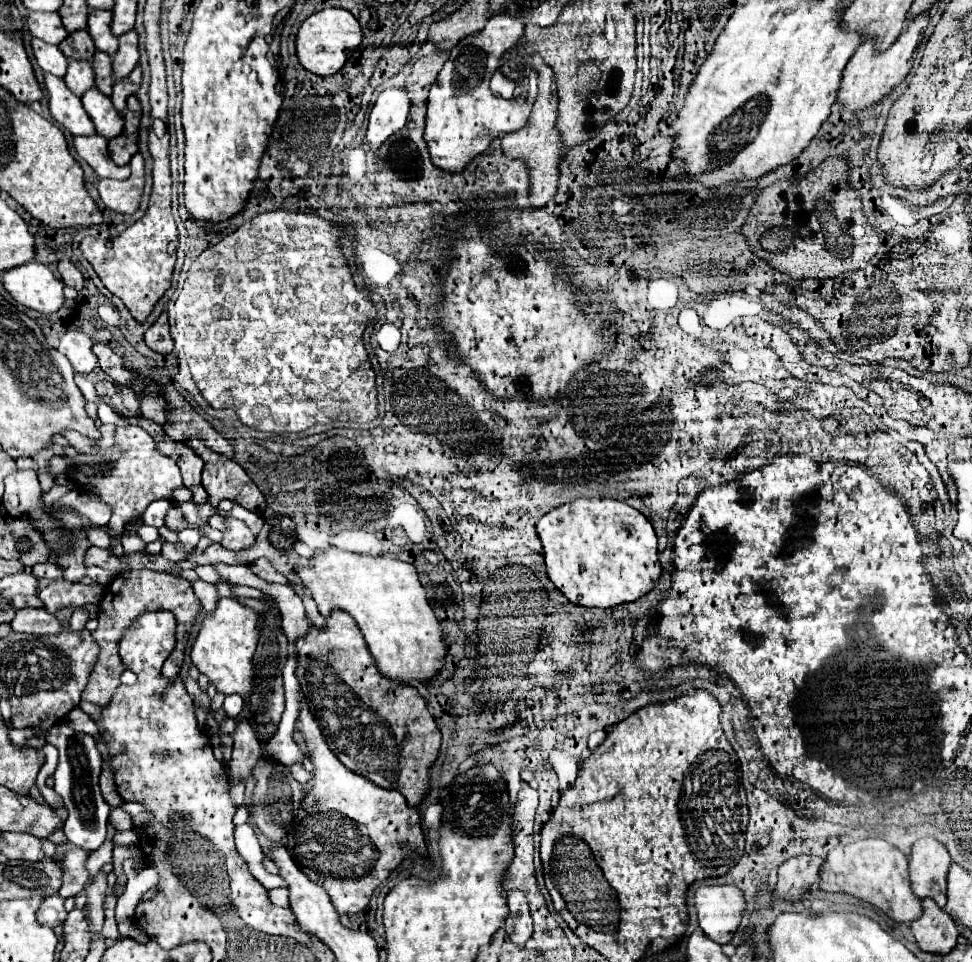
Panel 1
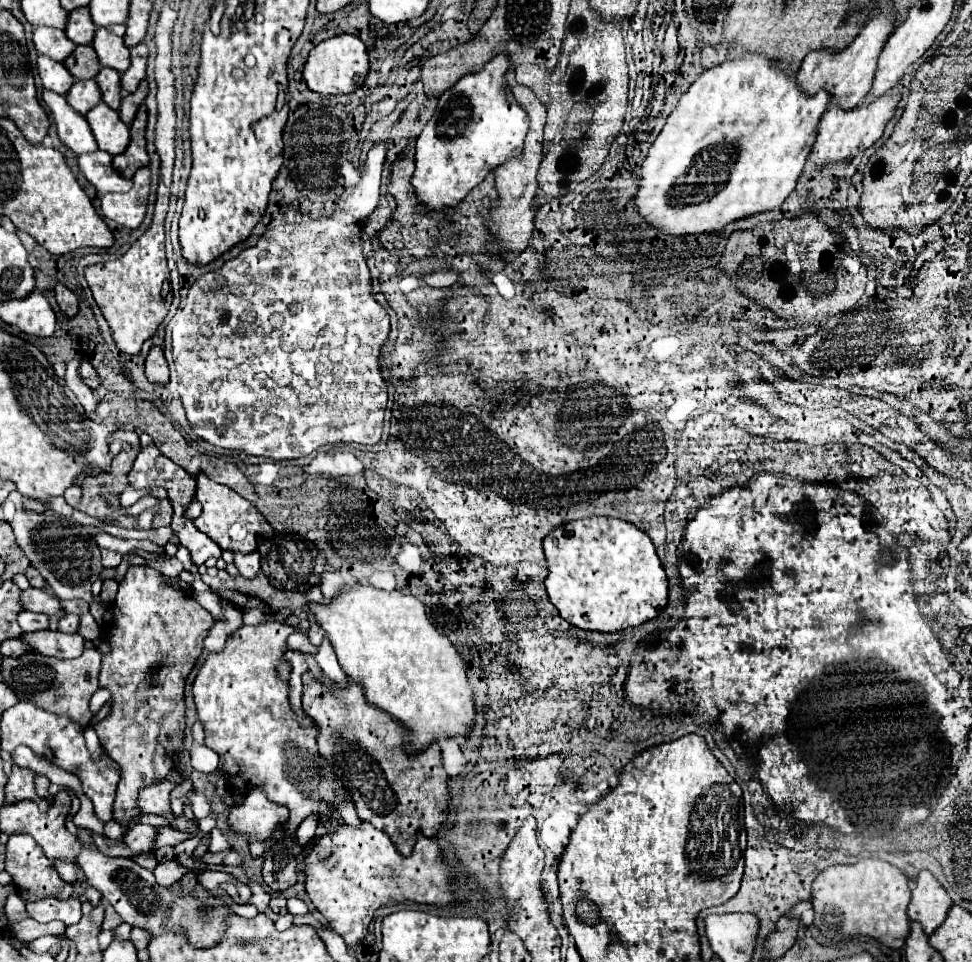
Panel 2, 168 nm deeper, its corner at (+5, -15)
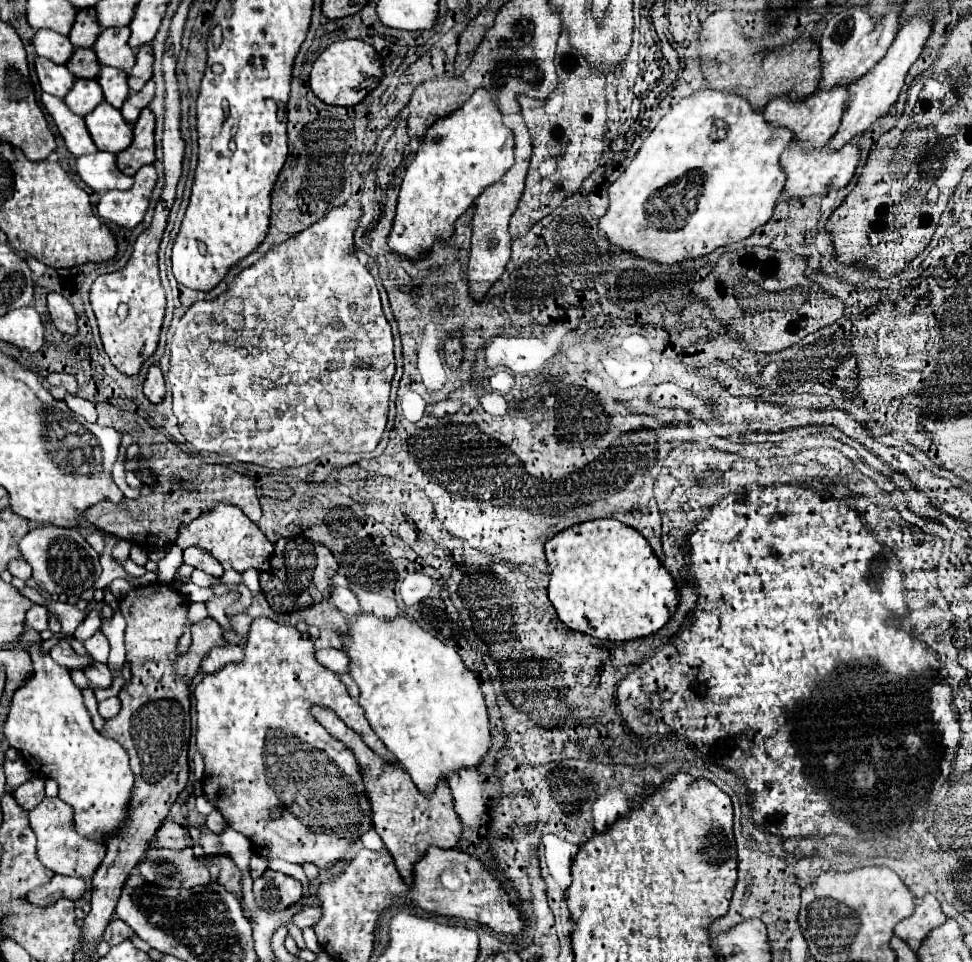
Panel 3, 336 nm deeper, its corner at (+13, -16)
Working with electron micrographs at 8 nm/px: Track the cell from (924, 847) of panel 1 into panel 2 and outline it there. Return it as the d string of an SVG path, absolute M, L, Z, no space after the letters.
M922 871L914 881L912 901L908 905L908 917L922 925L922 931L930 937L934 929L946 919L952 907L952 899L930 871Z

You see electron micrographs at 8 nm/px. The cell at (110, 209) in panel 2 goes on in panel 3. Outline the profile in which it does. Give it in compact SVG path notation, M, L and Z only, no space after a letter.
M142 166L134 174L134 186L130 190L108 190L98 202L98 214L124 228L134 228L142 222L148 208L152 188L156 184L154 166Z

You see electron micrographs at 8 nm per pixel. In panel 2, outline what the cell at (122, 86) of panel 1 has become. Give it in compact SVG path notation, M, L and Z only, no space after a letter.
M142 81L140 87L138 87L138 91L130 93L130 95L126 95L122 99L122 105L120 105L120 111L118 113L120 113L120 119L126 125L130 125L134 121L134 115L136 115L138 107L142 105L142 101L146 99L146 95L148 95L148 81Z

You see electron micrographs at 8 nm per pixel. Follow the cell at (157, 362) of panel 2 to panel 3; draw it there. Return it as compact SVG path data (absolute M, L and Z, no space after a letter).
M152 364L148 368L148 374L146 374L146 380L144 380L144 394L150 402L160 402L164 398L164 378L162 378L162 372L160 372L160 366L158 364Z

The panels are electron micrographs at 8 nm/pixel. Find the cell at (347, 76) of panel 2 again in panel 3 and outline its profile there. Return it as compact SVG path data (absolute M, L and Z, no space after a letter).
M340 40L332 42L312 64L310 70L310 88L326 104L336 106L354 106L364 96L376 88L378 78L382 76L382 64L374 48L362 40Z

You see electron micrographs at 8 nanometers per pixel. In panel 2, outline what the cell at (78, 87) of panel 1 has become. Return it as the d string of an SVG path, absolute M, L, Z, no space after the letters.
M94 79L76 81L72 89L66 93L68 103L82 115L86 115L94 105L102 101L102 93L98 91L98 83Z

